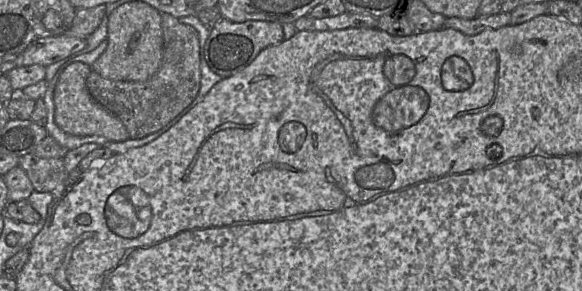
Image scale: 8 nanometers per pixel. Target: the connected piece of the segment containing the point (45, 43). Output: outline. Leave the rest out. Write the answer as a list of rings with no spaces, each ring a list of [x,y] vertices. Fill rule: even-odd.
[[[67,33],[37,38],[24,50],[20,65],[39,64],[47,67],[82,50],[85,46],[86,38],[74,37]]]

